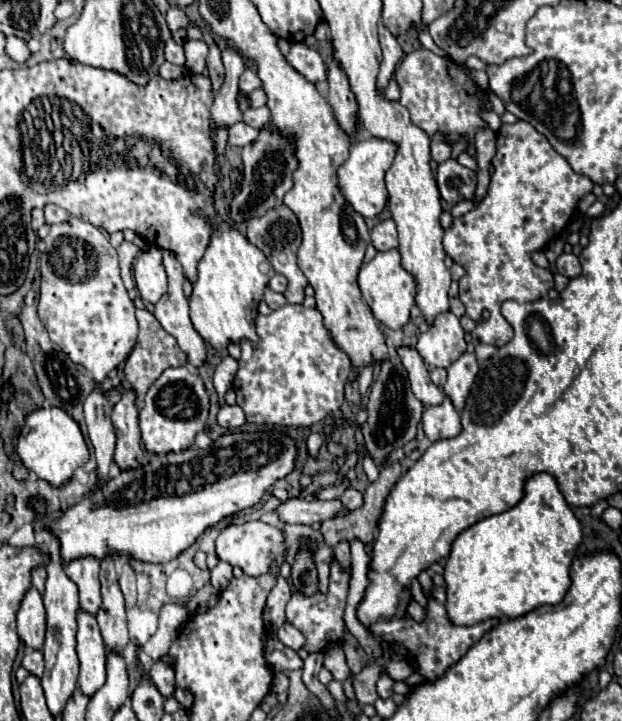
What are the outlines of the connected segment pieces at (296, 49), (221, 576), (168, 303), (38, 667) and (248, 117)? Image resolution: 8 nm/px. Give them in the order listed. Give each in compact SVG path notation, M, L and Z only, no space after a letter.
M303 42L301 44L291 44L291 52L287 54L287 60L309 82L315 84L315 82L325 82L327 80L327 70L323 68L321 56L313 48L305 46Z
M219 562L213 570L211 570L211 584L213 584L213 588L219 592L219 590L223 590L229 582L231 582L231 578L233 578L233 568L229 566L229 564L225 564L225 562Z
M163 250L163 264L165 264L167 276L169 276L169 288L161 296L161 300L155 304L155 312L153 314L161 322L161 326L177 340L179 348L187 354L187 362L193 364L195 368L201 368L207 362L207 342L199 336L199 332L193 328L193 324L189 320L189 300L183 294L183 280L185 280L185 276L181 272L181 264L175 258L175 254L169 252L169 250Z
M25 650L25 658L23 658L21 666L23 666L23 668L29 672L29 674L33 674L33 676L41 678L41 672L43 672L41 652L29 652L29 650Z
M261 106L261 108L247 108L245 112L243 112L243 122L245 124L249 124L251 128L257 128L257 130L261 130L267 122L269 122L269 108L265 108L265 106Z

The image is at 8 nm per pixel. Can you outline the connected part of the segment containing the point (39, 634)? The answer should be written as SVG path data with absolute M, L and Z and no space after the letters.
M31 588L19 608L17 614L17 634L25 642L25 646L33 650L43 648L45 638L45 606L37 588Z

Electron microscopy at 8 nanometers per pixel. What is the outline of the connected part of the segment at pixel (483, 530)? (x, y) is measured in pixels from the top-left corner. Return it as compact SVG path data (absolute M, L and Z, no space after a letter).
M545 472L533 476L525 484L523 500L503 514L479 520L471 528L463 530L453 542L453 556L449 554L445 564L445 608L451 624L473 626L489 618L509 620L519 618L539 606L559 604L569 590L569 566L575 550L581 542L581 524L565 504L557 480Z

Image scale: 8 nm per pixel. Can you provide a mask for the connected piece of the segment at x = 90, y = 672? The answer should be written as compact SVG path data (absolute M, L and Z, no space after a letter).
M87 612L77 614L77 654L81 662L79 672L79 690L85 696L93 696L105 684L105 646L101 640L101 632L97 628L97 620Z

